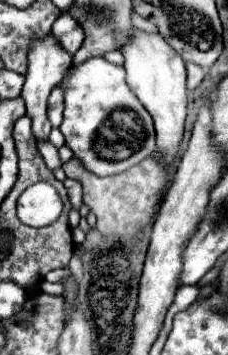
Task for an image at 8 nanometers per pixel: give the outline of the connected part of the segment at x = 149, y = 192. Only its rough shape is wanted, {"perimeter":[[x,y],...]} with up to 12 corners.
{"perimeter":[[75,157],[97,229],[119,241],[151,221],[167,183],[153,157],[97,177]]}

